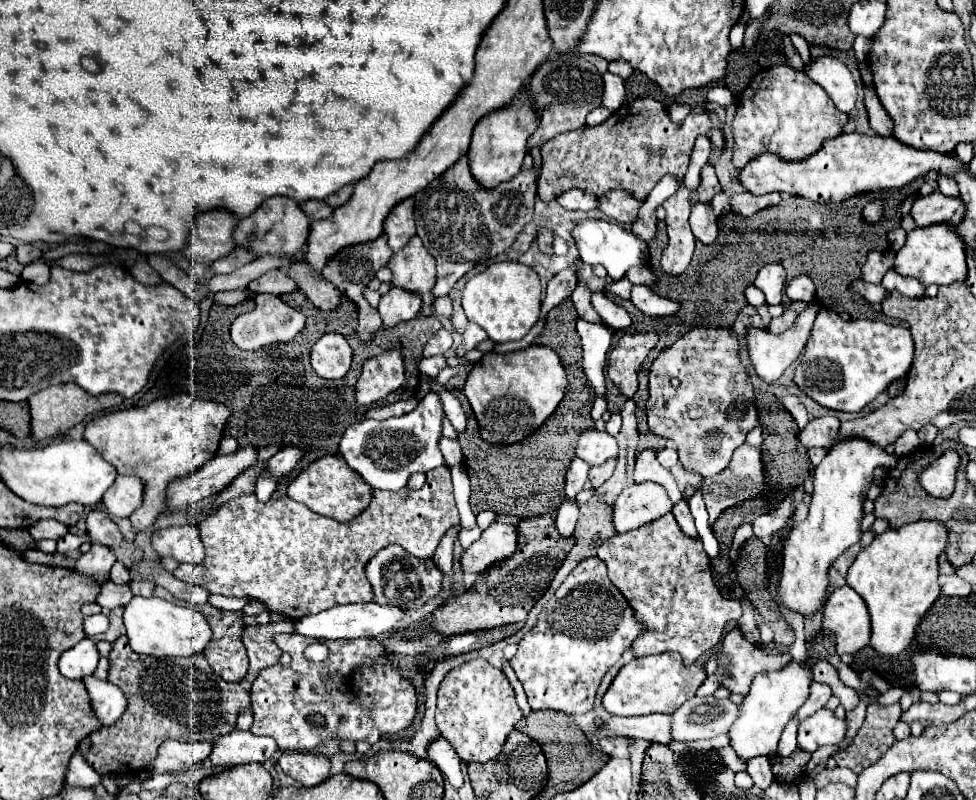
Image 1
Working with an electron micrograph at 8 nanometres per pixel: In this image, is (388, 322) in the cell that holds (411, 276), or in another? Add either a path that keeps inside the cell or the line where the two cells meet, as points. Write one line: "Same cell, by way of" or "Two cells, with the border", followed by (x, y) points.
Two cells, with the border (392, 287), (402, 288), (402, 291), (412, 292), (414, 295), (419, 295), (421, 297), (422, 306), (418, 315)

